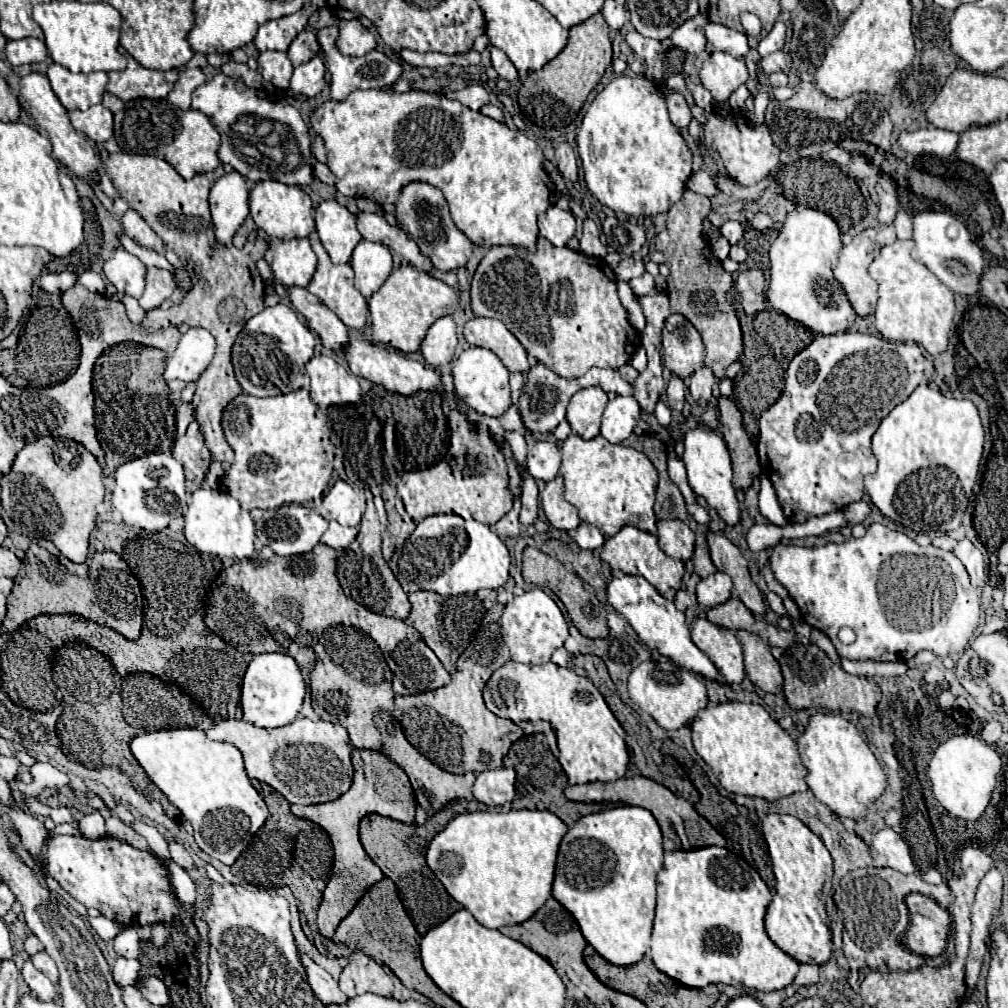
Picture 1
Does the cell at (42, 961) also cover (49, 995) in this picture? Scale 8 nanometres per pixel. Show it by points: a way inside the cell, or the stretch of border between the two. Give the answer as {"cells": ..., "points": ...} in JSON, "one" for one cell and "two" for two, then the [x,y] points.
{"cells":"two","points":[[31,957],[35,968],[43,972],[49,980],[52,980],[53,984],[58,985]]}

